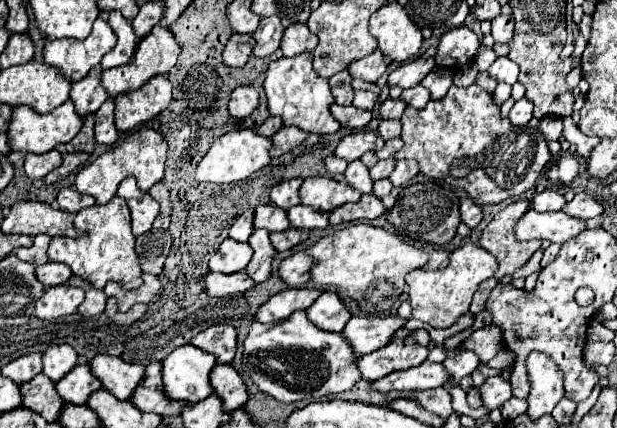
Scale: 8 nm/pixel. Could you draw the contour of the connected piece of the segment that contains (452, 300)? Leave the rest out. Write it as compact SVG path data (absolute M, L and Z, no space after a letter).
M464 244L450 254L450 264L444 270L412 270L406 276L408 296L412 304L412 318L432 326L450 328L470 308L472 296L480 282L492 278L496 272L496 258L476 244Z

